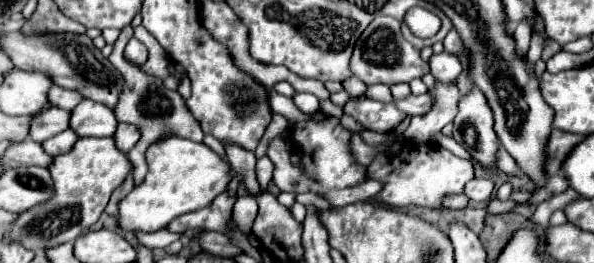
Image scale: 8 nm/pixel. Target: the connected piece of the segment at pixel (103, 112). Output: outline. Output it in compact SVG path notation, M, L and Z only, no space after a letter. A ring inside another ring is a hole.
M85 99L71 111L71 129L79 137L109 137L117 131L117 117L109 107Z

